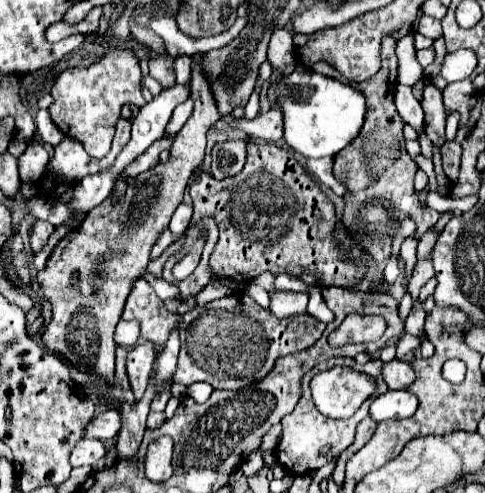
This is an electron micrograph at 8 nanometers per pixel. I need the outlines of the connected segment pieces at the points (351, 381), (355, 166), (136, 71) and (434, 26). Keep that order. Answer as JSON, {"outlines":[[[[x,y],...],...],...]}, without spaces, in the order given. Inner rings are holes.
{"outlines":[[[[336,367],[312,379],[312,395],[318,410],[333,419],[349,418],[376,389],[376,383],[354,369]]],[[[382,39],[382,69],[374,77],[362,83],[350,83],[350,85],[354,85],[366,97],[368,115],[366,115],[366,123],[360,135],[334,157],[334,175],[338,181],[342,181],[348,187],[348,193],[344,197],[346,207],[344,207],[342,223],[352,231],[352,237],[358,237],[360,245],[368,251],[372,259],[386,261],[390,257],[392,237],[394,237],[394,231],[398,229],[400,217],[406,217],[406,215],[414,217],[416,237],[422,237],[432,225],[436,225],[436,221],[440,219],[440,213],[430,207],[422,207],[414,191],[414,173],[418,171],[418,165],[404,147],[406,145],[404,135],[402,135],[404,121],[400,119],[394,107],[394,83],[384,81],[384,39]],[[370,203],[380,203],[392,213],[390,223],[384,225],[382,229],[384,233],[378,233],[380,231],[378,227],[382,225],[364,227],[364,223],[358,219],[360,211]]],[[[110,47],[102,59],[96,59],[90,67],[76,67],[64,71],[54,79],[50,89],[54,103],[50,107],[52,121],[70,139],[82,143],[88,155],[100,159],[110,151],[110,143],[116,131],[116,121],[120,119],[120,109],[124,103],[134,103],[142,107],[146,101],[140,91],[140,65],[132,51]]],[[[425,14],[422,15],[419,20],[419,27],[417,31],[432,40],[435,40],[443,35],[440,20],[434,19],[433,17]]]]}

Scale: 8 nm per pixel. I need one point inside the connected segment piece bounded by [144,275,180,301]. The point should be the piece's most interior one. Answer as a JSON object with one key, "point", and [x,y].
{"point":[166,290]}

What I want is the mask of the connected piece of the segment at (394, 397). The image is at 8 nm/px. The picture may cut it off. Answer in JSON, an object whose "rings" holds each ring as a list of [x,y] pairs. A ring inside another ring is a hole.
{"rings":[[[402,389],[402,391],[386,391],[384,395],[378,395],[370,405],[370,417],[380,423],[386,419],[406,419],[414,415],[418,407],[418,399]]]}

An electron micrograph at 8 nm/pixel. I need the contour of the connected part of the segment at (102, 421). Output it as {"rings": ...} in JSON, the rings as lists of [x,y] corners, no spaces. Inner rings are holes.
{"rings":[[[106,409],[102,413],[98,413],[92,421],[90,421],[90,427],[86,429],[86,435],[84,439],[114,439],[118,435],[118,429],[120,429],[120,415],[116,409]]]}

